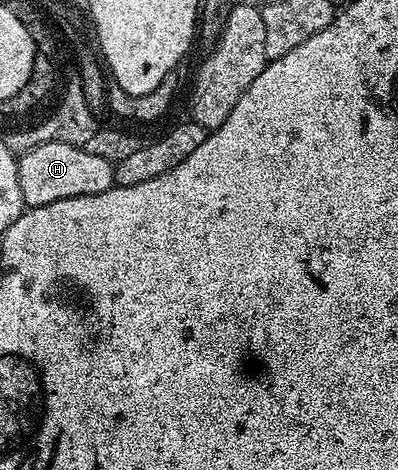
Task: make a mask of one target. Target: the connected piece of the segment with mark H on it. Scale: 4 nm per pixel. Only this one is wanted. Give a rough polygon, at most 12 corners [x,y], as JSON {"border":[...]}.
{"border":[[48,144],[16,163],[28,209],[113,188],[113,162]]}

